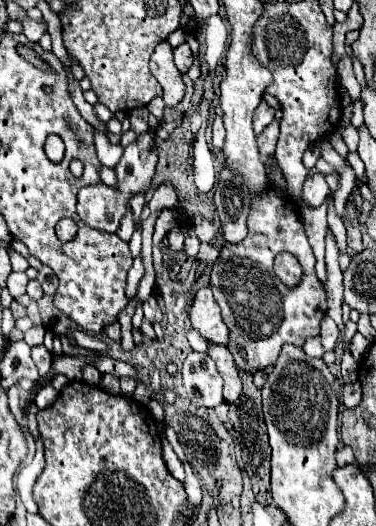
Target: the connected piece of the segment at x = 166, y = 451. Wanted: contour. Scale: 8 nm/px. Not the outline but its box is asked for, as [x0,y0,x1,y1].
[161,438,185,482]

